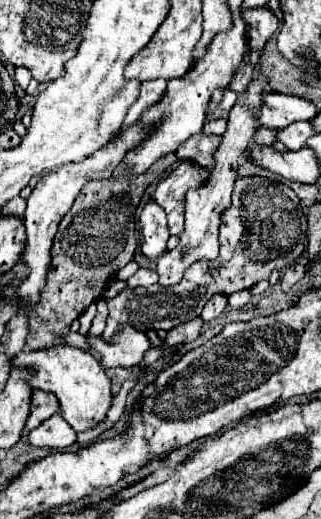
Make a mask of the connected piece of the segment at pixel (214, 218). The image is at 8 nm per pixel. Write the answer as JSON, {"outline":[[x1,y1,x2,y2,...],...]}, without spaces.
{"outline":[[258,74,248,90,244,94,238,96,238,102,234,104,234,108,228,114,228,126,226,132,222,136,222,142,218,146,218,150,214,152,214,166,210,168,210,178,206,178,206,182,194,190,186,192,186,208,184,208,184,232,180,234,180,242,174,250,162,254,158,258,156,264,156,272,158,272,158,284,160,286,174,286,176,282,182,280,186,266,194,264,196,260,214,260,218,258,218,228,220,228,220,216,222,212,230,206,230,194,234,188,234,180,238,178,238,166,244,160,244,154,252,142,254,132,258,130,258,124,254,120,256,112,262,106,262,94,264,94,264,86,268,84,268,80]]}

